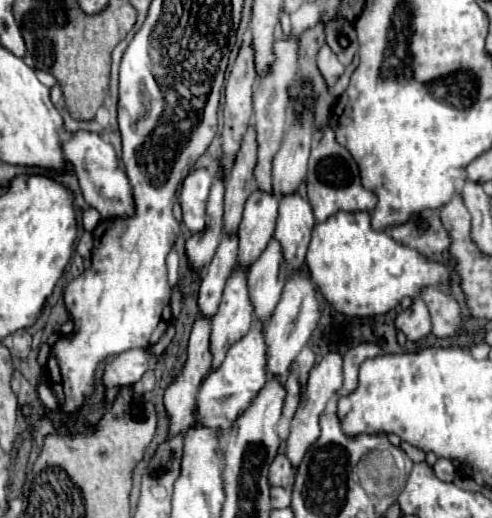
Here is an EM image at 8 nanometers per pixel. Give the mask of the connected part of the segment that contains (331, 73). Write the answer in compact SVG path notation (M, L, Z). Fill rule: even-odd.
M324 44L318 52L318 68L326 80L326 84L332 88L336 84L336 80L344 74L344 66L340 64L338 56L330 50L328 44Z

